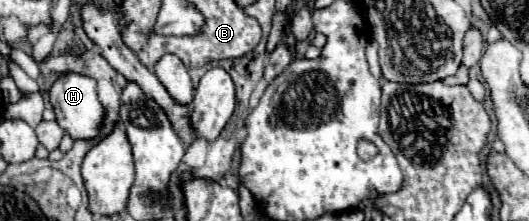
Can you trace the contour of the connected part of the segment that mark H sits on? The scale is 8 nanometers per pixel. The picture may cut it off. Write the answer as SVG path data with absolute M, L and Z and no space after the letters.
M67 73L53 83L49 95L53 111L57 115L57 123L71 139L93 139L99 135L99 127L105 119L105 107L97 99L95 79L79 73Z

